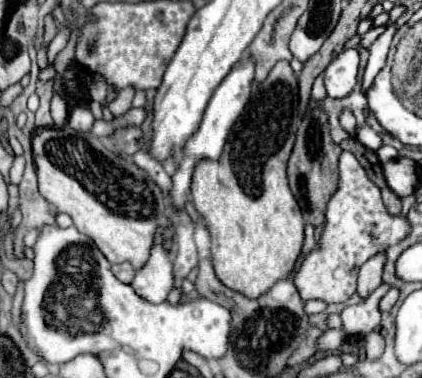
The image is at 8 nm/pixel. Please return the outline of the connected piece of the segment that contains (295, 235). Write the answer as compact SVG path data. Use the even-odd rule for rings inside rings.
M279 61L267 79L259 83L243 111L237 119L223 155L217 161L201 159L193 171L193 203L205 225L211 231L211 259L217 277L223 285L239 291L251 299L263 295L279 279L285 279L301 253L303 247L303 215L287 183L287 159L295 143L295 131L299 127L299 85L297 73L293 73L289 61Z

